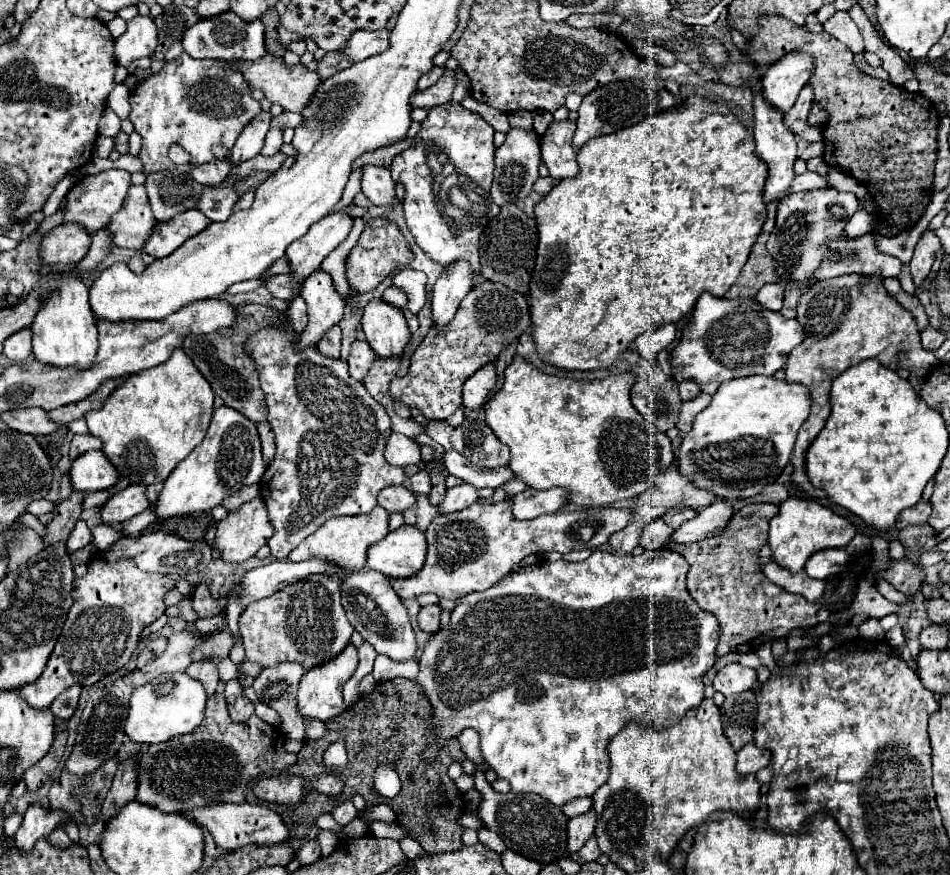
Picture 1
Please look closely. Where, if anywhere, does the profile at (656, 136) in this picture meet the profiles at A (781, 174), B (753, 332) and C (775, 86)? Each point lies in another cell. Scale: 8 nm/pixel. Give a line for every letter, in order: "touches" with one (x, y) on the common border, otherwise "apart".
A: touches (765, 166)
B: touches (698, 298)
C: apart

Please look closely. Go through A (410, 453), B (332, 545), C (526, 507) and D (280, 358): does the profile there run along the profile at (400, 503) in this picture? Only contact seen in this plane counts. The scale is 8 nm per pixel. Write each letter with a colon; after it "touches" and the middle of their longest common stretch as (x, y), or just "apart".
A: apart
B: touches (383, 508)
C: apart
D: touches (383, 488)

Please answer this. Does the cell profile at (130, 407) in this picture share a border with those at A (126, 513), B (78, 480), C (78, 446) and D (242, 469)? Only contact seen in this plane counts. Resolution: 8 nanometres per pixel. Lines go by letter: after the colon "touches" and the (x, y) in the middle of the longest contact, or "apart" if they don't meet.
A: touches (138, 483)
B: touches (110, 462)
C: touches (98, 438)
D: touches (194, 447)

